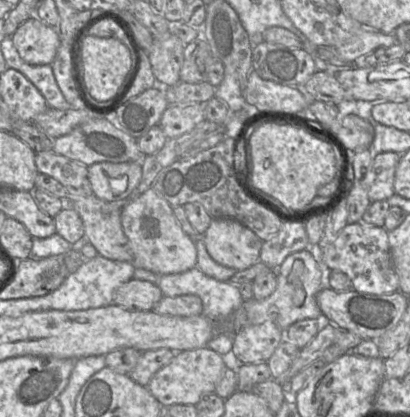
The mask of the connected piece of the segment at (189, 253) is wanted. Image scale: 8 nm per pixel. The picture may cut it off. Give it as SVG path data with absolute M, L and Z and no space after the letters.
M152 188L134 197L122 208L121 224L129 241L135 268L164 275L182 273L196 267L195 241L184 233L170 204Z

